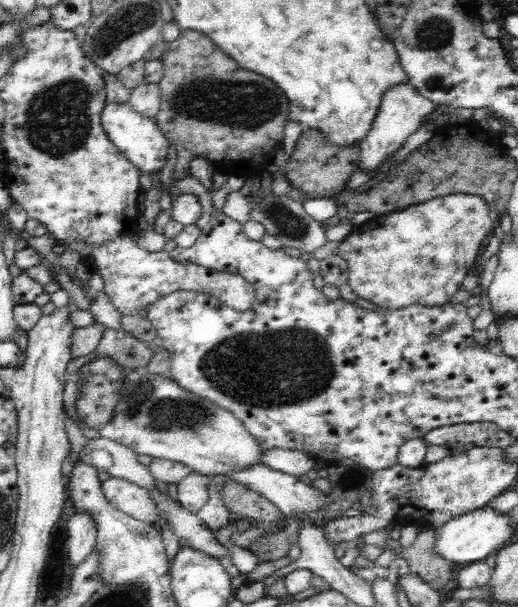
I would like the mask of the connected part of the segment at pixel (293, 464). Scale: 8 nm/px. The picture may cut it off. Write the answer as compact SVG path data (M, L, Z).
M271 448L263 454L263 464L272 470L298 477L312 470L317 460L302 451Z

